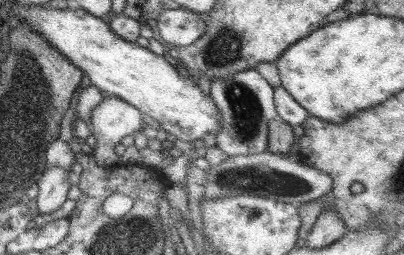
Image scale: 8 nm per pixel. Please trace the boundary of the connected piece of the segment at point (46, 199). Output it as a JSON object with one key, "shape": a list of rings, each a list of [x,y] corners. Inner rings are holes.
{"shape":[[[47,167],[37,182],[39,186],[38,195],[35,197],[36,204],[38,205],[39,214],[48,214],[58,210],[68,200],[66,195],[70,190],[70,181],[68,180],[68,170],[58,167]]]}

